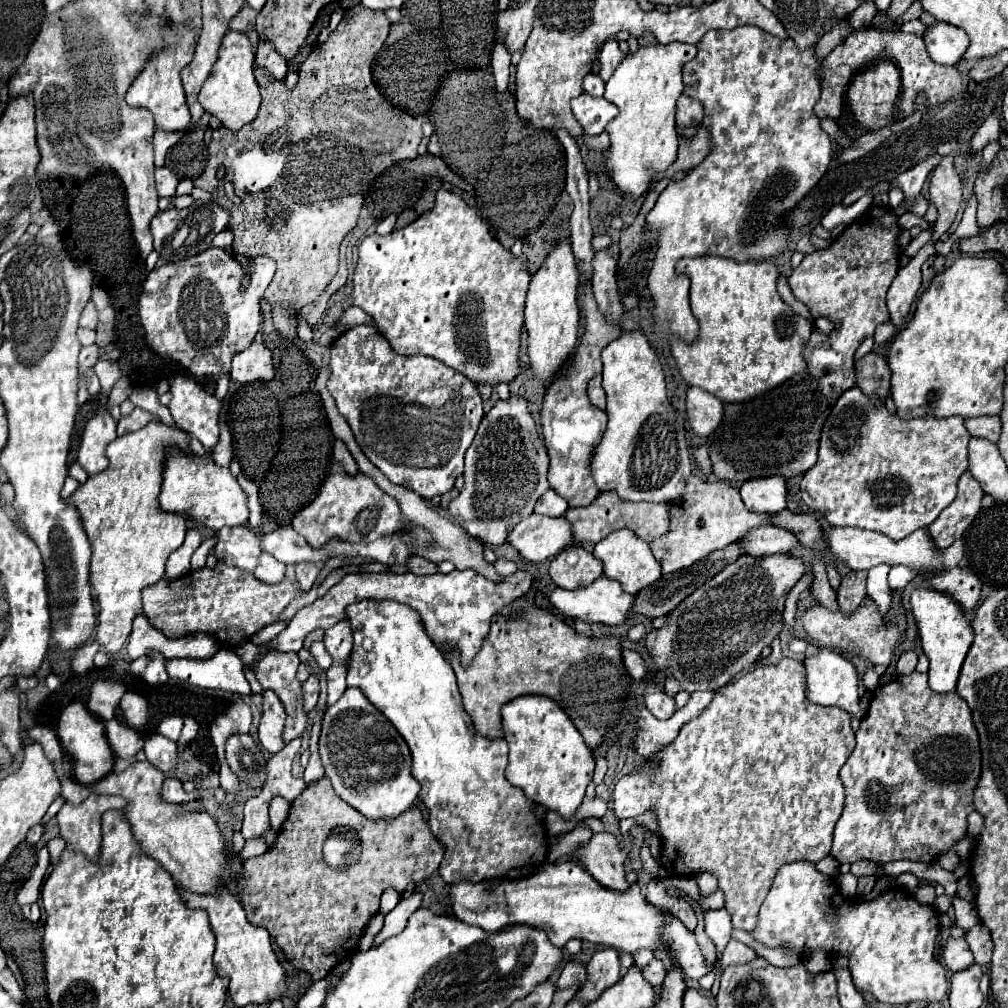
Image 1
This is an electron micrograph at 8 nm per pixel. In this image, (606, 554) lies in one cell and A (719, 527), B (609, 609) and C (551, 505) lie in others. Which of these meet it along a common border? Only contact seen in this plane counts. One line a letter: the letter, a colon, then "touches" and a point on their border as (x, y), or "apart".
A: touches (655, 558)
B: touches (619, 584)
C: apart

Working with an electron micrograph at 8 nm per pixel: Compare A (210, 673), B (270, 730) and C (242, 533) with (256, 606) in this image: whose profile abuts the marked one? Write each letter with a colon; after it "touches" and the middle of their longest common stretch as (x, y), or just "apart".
A: touches (227, 648)
B: apart
C: touches (235, 566)

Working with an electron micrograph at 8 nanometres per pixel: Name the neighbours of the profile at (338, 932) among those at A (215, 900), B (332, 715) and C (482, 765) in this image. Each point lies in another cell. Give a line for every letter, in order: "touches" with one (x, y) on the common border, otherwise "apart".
A: touches (252, 922)
B: touches (358, 810)
C: touches (439, 842)

